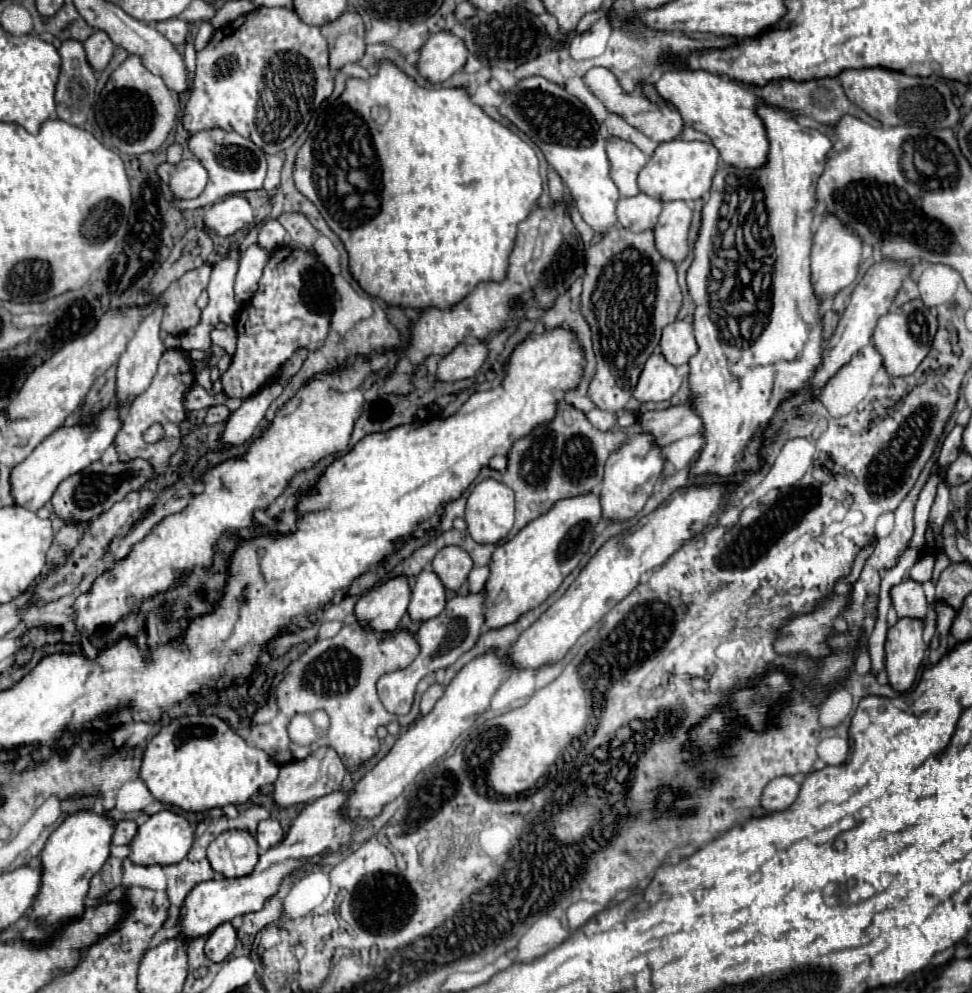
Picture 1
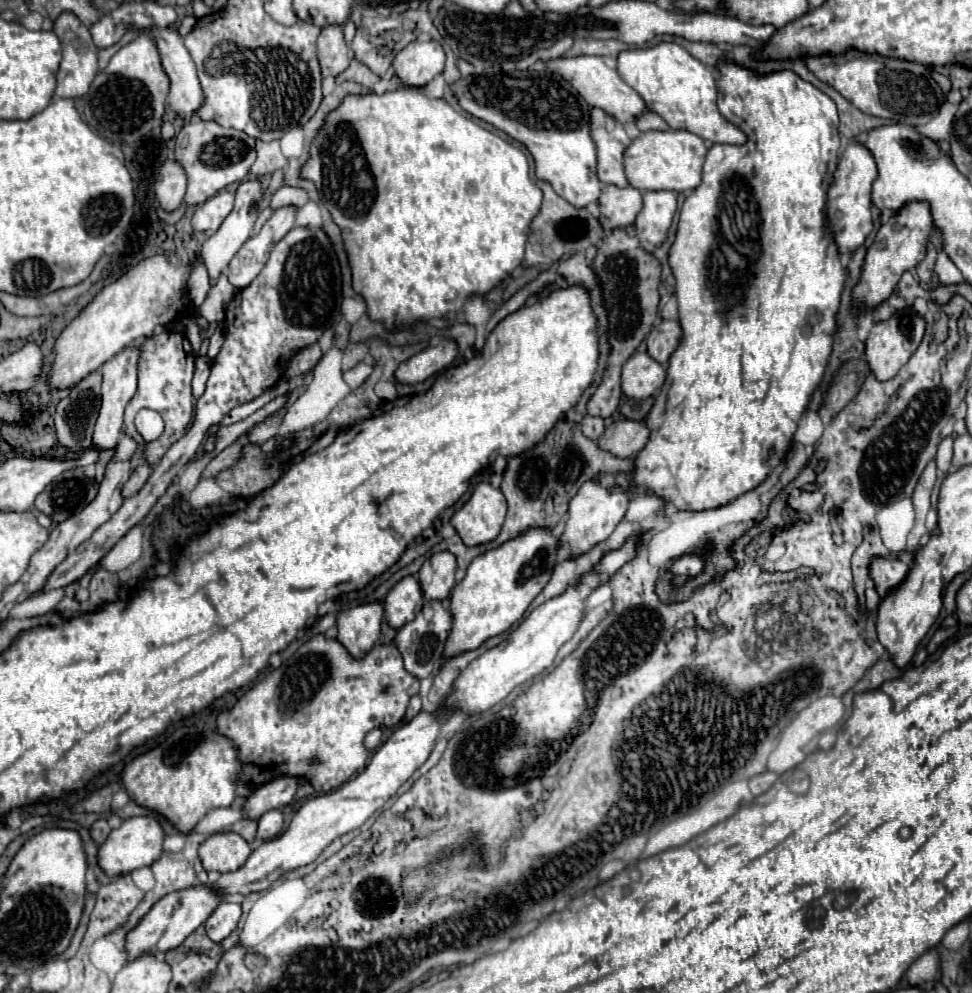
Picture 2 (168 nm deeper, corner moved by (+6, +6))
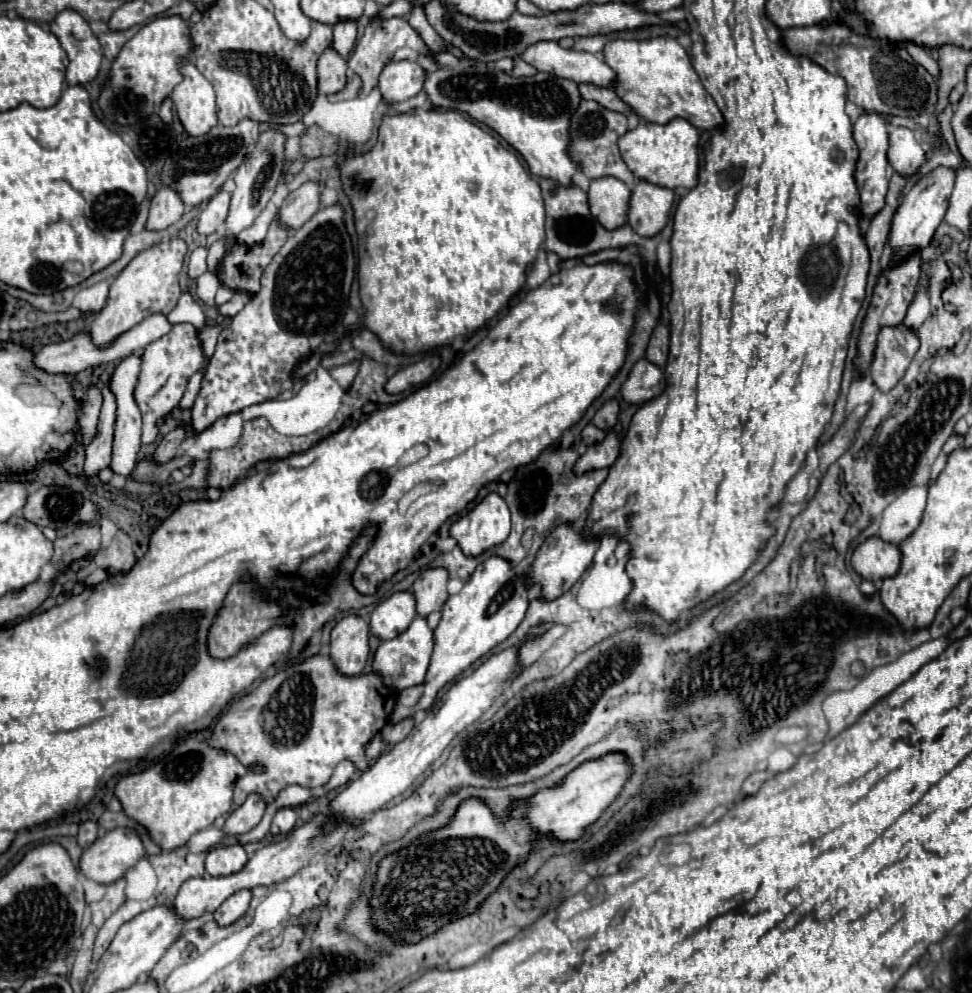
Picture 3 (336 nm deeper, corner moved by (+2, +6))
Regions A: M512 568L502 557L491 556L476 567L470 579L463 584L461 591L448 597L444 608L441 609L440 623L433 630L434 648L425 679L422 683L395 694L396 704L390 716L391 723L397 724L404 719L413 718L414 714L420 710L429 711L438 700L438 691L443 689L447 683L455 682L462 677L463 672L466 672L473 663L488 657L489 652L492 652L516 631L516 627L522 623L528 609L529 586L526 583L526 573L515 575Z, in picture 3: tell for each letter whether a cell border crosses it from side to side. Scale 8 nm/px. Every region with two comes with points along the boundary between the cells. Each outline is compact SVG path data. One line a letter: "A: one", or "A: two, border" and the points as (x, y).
A: one

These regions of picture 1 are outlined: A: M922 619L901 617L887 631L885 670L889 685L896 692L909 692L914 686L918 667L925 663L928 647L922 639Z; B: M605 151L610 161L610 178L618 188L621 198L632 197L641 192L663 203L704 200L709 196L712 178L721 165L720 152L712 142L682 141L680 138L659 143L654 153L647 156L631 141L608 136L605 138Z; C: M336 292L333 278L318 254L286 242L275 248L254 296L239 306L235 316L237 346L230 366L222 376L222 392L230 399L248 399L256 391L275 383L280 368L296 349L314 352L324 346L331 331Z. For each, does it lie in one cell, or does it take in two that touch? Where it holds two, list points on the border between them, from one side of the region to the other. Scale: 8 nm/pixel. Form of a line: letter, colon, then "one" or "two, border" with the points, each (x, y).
A: one
B: two, border (649, 156), (636, 178), (637, 186), (641, 191)
C: one

